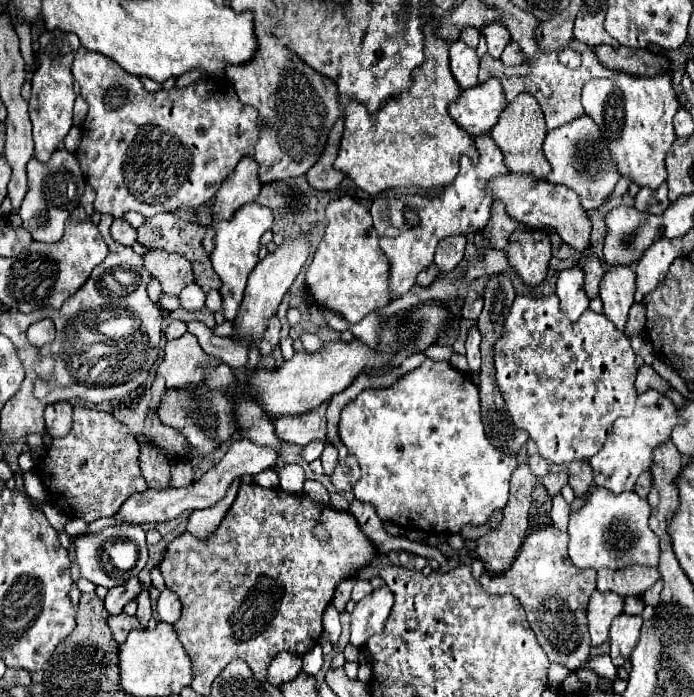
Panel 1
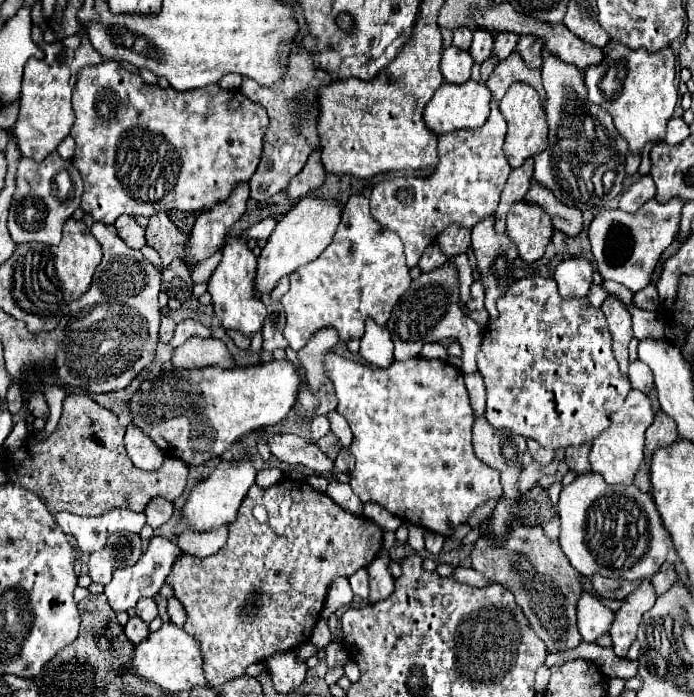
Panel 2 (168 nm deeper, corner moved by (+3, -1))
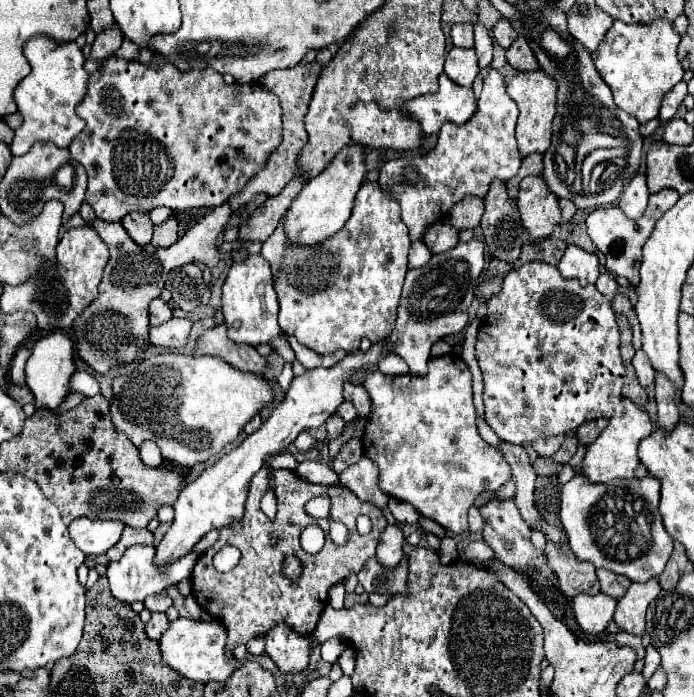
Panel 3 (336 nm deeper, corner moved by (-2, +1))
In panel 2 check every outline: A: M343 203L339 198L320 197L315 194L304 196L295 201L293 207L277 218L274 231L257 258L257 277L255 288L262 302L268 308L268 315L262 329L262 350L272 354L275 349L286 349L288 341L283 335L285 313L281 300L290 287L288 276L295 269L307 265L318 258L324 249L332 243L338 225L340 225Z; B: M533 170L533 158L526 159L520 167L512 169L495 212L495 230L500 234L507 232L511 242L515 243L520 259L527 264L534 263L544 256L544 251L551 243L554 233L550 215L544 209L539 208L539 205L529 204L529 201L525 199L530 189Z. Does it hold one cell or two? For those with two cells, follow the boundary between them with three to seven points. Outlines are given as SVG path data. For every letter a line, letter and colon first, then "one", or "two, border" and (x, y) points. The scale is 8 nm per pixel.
A: two, border (287, 276), (284, 275), (270, 290), (260, 296)
B: two, border (524, 198), (522, 197), (517, 200), (507, 211), (505, 218), (507, 231)

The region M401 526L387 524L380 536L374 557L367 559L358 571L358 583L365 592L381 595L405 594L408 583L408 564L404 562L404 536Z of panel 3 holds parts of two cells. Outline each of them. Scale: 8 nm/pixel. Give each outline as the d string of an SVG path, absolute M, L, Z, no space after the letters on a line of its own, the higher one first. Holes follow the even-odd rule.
M387 524L376 548L375 558L383 567L388 567L388 570L394 570L399 562L404 561L405 539L401 530L399 525Z
M374 556L367 559L364 567L356 574L358 583L369 594L392 594L395 596L406 593L408 564L404 561L399 562L399 566L394 570L388 570L388 567L383 567L383 565L379 564Z

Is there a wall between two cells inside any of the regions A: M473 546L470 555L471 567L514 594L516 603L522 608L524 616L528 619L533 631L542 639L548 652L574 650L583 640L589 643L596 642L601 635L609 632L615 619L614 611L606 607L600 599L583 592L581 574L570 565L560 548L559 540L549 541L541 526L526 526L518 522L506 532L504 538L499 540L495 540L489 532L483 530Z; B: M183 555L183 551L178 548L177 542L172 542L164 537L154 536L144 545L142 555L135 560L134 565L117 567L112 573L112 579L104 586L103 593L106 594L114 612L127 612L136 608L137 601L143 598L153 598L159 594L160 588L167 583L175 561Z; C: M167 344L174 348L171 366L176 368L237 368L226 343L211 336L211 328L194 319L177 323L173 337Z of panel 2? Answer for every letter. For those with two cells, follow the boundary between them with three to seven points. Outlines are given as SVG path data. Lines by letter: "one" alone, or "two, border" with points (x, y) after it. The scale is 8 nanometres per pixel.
A: two, border (582, 591), (575, 604), (576, 626), (582, 640)
B: one
C: two, border (211, 336), (193, 335), (174, 348)

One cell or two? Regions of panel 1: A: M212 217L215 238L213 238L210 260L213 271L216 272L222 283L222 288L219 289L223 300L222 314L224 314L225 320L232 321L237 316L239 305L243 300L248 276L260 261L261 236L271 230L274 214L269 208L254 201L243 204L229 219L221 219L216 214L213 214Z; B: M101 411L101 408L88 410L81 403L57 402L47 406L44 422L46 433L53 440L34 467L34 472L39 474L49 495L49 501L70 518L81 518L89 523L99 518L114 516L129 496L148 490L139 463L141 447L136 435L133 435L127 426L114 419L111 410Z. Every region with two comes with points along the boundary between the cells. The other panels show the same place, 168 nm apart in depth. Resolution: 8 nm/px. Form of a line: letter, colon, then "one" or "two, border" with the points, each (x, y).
A: one
B: two, border (74, 404), (72, 408), (72, 425), (69, 431), (65, 435), (53, 439)

